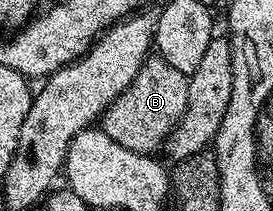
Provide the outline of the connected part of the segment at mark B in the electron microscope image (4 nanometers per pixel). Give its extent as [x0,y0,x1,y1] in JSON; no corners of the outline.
[101,54,189,156]

